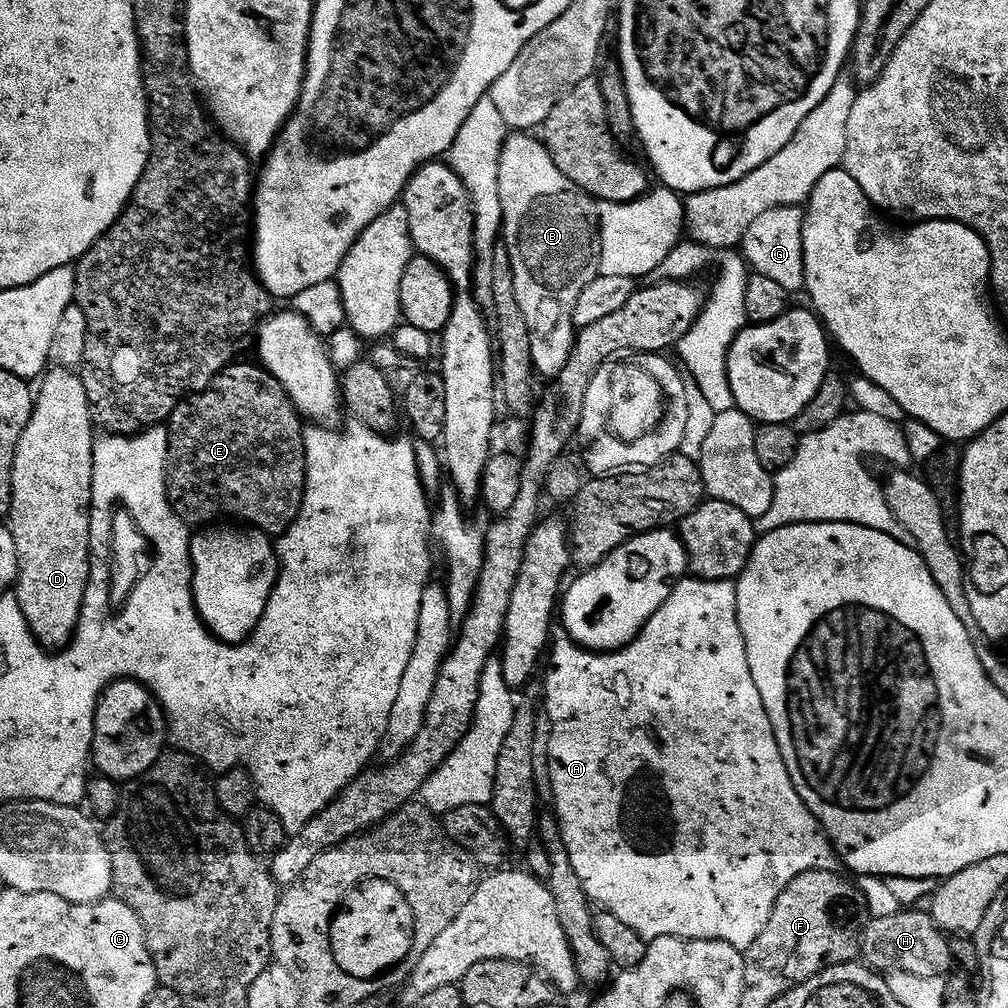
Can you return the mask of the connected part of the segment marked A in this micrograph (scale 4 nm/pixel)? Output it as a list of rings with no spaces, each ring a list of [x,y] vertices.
[[[681,580],[654,618],[650,618],[635,640],[619,652],[590,652],[573,640],[561,640],[560,648],[551,649],[552,669],[544,684],[543,711],[552,723],[551,799],[556,800],[554,815],[560,822],[570,862],[588,899],[603,911],[614,914],[614,918],[626,922],[634,934],[649,942],[673,936],[683,940],[730,942],[730,946],[741,950],[754,946],[754,942],[758,942],[758,934],[766,930],[766,922],[770,922],[770,914],[774,914],[774,906],[782,890],[786,890],[794,878],[807,872],[836,872],[841,863],[832,841],[806,802],[802,802],[786,770],[782,750],[778,750],[774,726],[770,726],[766,706],[762,706],[762,694],[758,694],[754,674],[750,674],[750,658],[746,658],[746,642],[738,622],[735,583],[731,580]]]

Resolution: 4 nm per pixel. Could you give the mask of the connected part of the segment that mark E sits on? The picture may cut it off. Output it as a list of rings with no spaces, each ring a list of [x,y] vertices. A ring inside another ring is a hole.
[[[233,362],[227,368],[223,368],[214,378],[214,382],[205,392],[197,392],[194,396],[189,396],[172,411],[172,419],[167,421],[168,430],[168,470],[165,472],[166,486],[168,487],[168,501],[170,506],[184,519],[184,523],[189,526],[208,526],[213,522],[220,522],[223,516],[233,516],[233,521],[244,526],[260,528],[264,533],[273,538],[279,538],[287,532],[288,528],[298,518],[300,508],[304,504],[304,487],[308,477],[308,467],[304,457],[304,433],[305,425],[302,417],[292,404],[292,399],[286,394],[282,382],[274,378],[259,363],[240,364]]]

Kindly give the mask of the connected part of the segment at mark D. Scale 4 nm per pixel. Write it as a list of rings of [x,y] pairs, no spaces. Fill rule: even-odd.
[[[53,367],[45,371],[38,384],[38,391],[34,396],[32,406],[32,417],[18,442],[18,450],[12,467],[12,509],[9,510],[6,523],[12,529],[14,546],[18,550],[18,574],[14,585],[14,595],[18,606],[24,615],[24,623],[27,631],[36,637],[36,643],[45,650],[60,650],[77,635],[80,625],[80,611],[86,602],[84,596],[88,592],[88,579],[92,576],[92,500],[94,504],[94,493],[92,490],[92,479],[94,478],[94,421],[92,419],[92,407],[86,398],[86,386],[75,371],[67,367]]]

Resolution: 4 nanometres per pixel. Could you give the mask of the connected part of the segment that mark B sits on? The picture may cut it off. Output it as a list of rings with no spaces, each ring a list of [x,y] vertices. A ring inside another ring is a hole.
[[[512,134],[509,135],[508,141],[502,146],[500,170],[498,172],[498,190],[502,198],[502,218],[504,219],[502,243],[510,254],[510,266],[514,270],[514,290],[518,294],[518,306],[522,306],[522,314],[526,318],[526,326],[530,326],[530,354],[532,355],[533,369],[541,377],[544,375],[549,376],[549,378],[555,378],[560,375],[562,366],[566,366],[566,362],[574,350],[574,342],[576,341],[576,333],[578,331],[574,322],[574,314],[578,306],[578,298],[582,298],[582,290],[586,290],[586,286],[593,284],[600,276],[600,259],[602,258],[600,209],[597,201],[586,195],[578,186],[574,186],[574,182],[570,182],[570,178],[566,178],[566,174],[562,174],[562,170],[558,170],[558,166],[554,166],[554,158],[550,158],[550,154],[546,150],[544,143],[537,139],[537,137],[535,140],[532,136],[535,135]]]

